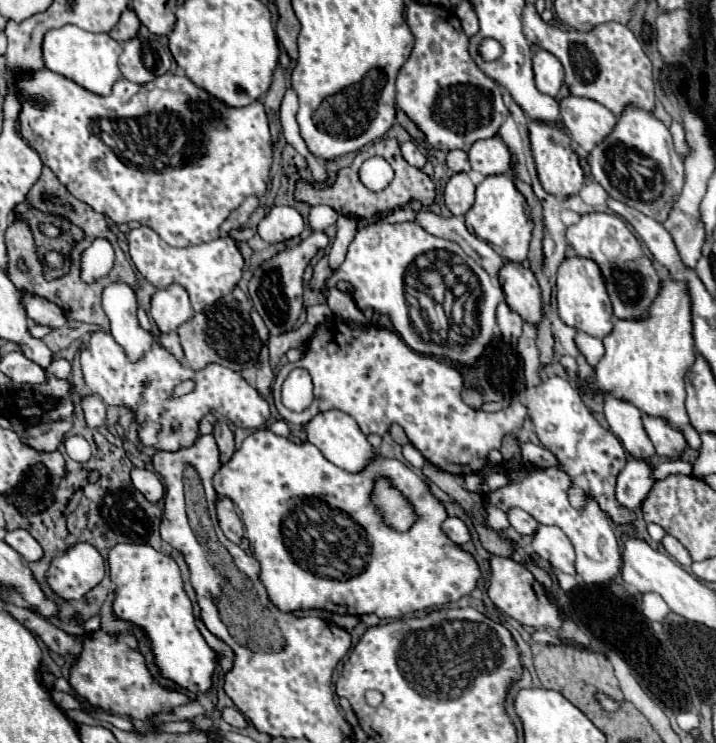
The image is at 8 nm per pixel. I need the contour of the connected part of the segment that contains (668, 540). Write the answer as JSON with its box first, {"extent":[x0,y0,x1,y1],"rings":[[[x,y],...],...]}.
{"extent":[663,535,693,567],"rings":[[[665,535],[665,537],[663,537],[663,547],[665,547],[665,551],[667,551],[675,561],[679,561],[683,567],[689,567],[689,565],[693,563],[689,551],[687,551],[673,535]]]}

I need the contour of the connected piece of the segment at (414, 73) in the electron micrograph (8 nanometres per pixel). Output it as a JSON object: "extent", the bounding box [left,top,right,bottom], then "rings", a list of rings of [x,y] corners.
{"extent":[397,1,509,153],"rings":[[[413,1],[407,5],[407,25],[415,37],[415,45],[409,59],[403,63],[397,75],[397,105],[425,133],[427,143],[433,149],[439,149],[443,153],[449,153],[453,149],[469,151],[469,147],[475,141],[495,137],[499,127],[507,119],[509,111],[501,99],[499,85],[491,81],[487,75],[483,75],[479,67],[473,63],[473,59],[469,57],[469,51],[467,51],[469,37],[463,33],[459,19],[441,5],[433,5],[433,3],[423,5]]]}

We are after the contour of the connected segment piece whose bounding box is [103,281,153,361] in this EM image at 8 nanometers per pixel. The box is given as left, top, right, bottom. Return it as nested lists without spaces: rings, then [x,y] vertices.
[[[113,281],[103,289],[103,311],[111,321],[111,335],[131,361],[137,361],[153,345],[153,335],[137,323],[137,309],[135,293],[123,281]]]

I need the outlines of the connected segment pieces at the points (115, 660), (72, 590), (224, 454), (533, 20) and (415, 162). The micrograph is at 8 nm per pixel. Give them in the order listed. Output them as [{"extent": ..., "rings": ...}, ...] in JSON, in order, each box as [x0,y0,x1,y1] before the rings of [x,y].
[{"extent":[69,633,189,721],"rings":[[[95,633],[93,639],[85,641],[77,665],[71,669],[69,683],[93,707],[135,717],[141,721],[149,721],[151,715],[163,709],[175,709],[189,703],[189,699],[183,693],[167,691],[151,679],[143,655],[137,651],[137,643],[133,635],[119,635],[117,639],[113,639],[105,633]]]},{"extent":[47,543,105,599],"rings":[[[77,543],[51,561],[47,581],[63,599],[81,599],[83,593],[89,591],[85,585],[89,581],[99,581],[101,575],[105,575],[101,553],[89,543]]]},{"extent":[213,421,235,463],"rings":[[[219,421],[215,425],[215,431],[213,431],[213,437],[217,441],[217,447],[219,447],[219,453],[221,453],[221,463],[227,463],[233,453],[235,453],[235,441],[233,441],[233,433],[231,429],[227,427],[227,423]]]},{"extent":[522,5,655,117],"rings":[[[525,5],[522,28],[529,43],[537,43],[541,49],[553,53],[563,63],[565,85],[569,87],[571,95],[595,99],[597,103],[605,105],[615,117],[619,117],[627,105],[635,105],[649,113],[655,111],[651,61],[627,25],[601,23],[587,33],[565,31],[551,23],[545,23],[539,17],[535,5]]]},{"extent":[401,141,427,169],"rings":[[[411,141],[401,143],[401,153],[403,153],[405,161],[407,161],[409,165],[417,167],[417,169],[421,169],[421,167],[425,165],[425,161],[427,161],[425,153],[423,153],[423,151],[421,151],[421,149],[419,149],[415,143],[411,143]]]}]

